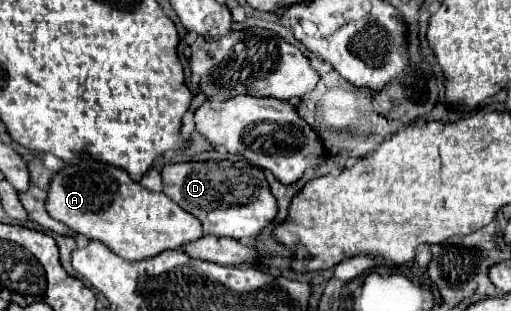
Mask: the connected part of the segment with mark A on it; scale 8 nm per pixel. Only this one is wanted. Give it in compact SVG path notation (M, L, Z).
M83 158L81 164L67 164L63 170L59 170L53 176L47 190L47 212L55 220L73 228L75 232L85 234L87 238L93 238L93 240L101 240L107 248L111 248L111 252L127 260L153 258L165 250L177 250L189 242L203 238L201 220L185 212L179 204L175 204L163 192L149 192L141 184L133 182L127 172L121 172L119 168L113 168L113 166L97 164L97 160L89 160L89 158Z

